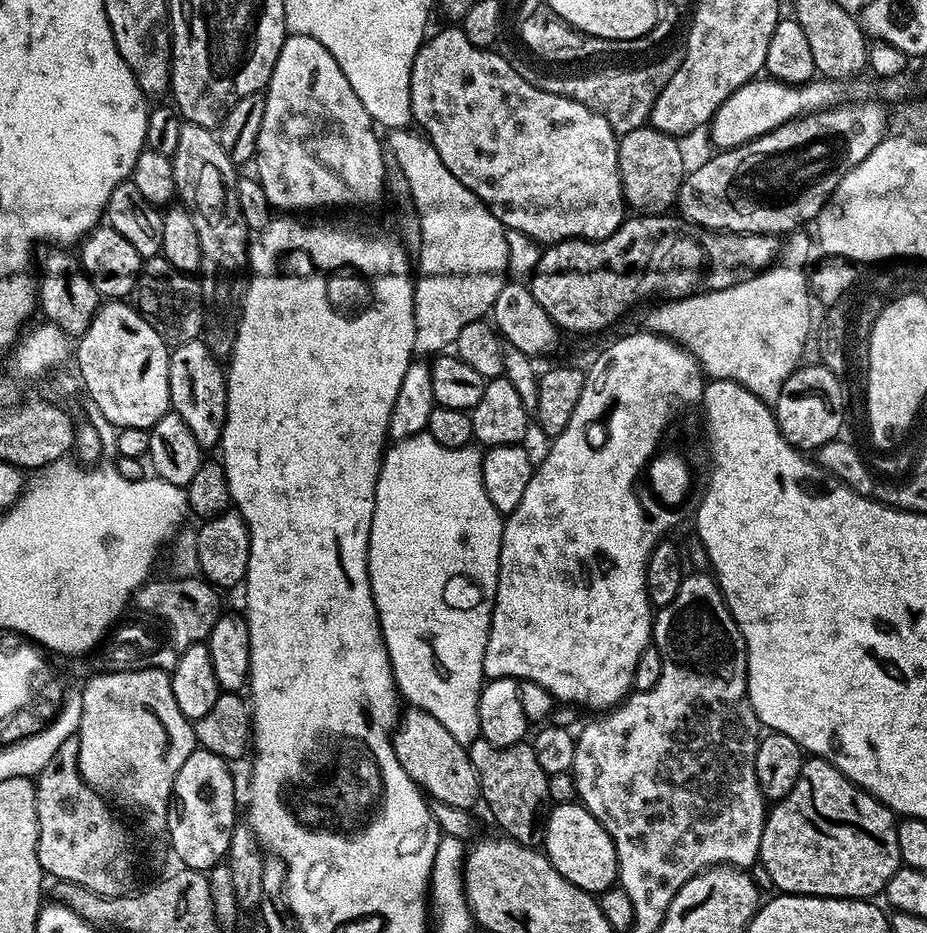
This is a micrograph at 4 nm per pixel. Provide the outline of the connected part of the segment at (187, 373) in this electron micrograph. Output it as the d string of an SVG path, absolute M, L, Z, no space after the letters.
M203 339L191 340L190 342L182 342L175 345L171 349L168 357L168 381L170 382L170 408L171 411L178 414L178 418L182 418L182 422L186 422L186 426L190 426L190 434L194 434L194 438L200 443L201 449L215 449L220 442L220 435L224 433L224 419L226 418L226 410L228 409L228 381L226 379L225 369L222 367L221 361L215 354L208 349L207 343Z

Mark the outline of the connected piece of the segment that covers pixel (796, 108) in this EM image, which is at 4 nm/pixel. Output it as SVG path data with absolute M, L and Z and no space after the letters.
M771 78L754 79L734 90L734 94L730 94L730 98L726 98L726 102L722 102L720 109L712 115L712 140L720 150L737 148L739 144L746 144L786 122L798 119L799 116L845 103L844 88L845 85L839 80L823 78L813 78L807 84L784 84Z

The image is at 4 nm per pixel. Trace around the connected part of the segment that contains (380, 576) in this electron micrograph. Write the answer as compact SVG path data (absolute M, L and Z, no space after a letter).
M427 430L414 434L405 440L395 441L385 451L380 462L380 473L374 494L374 518L368 539L370 590L374 598L382 638L388 651L392 676L396 679L399 695L411 707L421 708L426 714L438 718L438 722L442 722L442 726L446 726L446 730L450 730L450 735L458 743L465 746L481 739L478 702L480 701L480 691L486 683L484 655L486 654L486 642L492 621L492 607L498 586L498 562L500 561L500 547L502 546L505 521L505 517L494 506L494 502L490 502L490 497L486 494L486 486L482 486L483 461L484 457L479 447L451 448L450 446L442 446L442 442L434 442L434 438Z

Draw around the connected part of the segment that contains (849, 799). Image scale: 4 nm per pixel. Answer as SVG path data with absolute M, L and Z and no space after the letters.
M821 756L805 759L802 774L786 798L767 809L760 843L759 863L779 891L793 896L876 898L902 866L896 833L897 817L878 798L862 790Z

